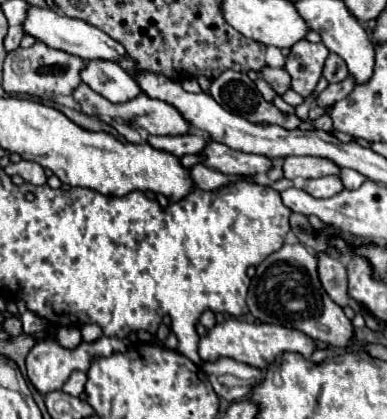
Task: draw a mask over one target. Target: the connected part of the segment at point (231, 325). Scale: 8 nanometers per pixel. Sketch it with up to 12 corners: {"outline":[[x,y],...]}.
{"outline":[[229,318],[199,342],[227,356],[261,370],[283,352],[311,358],[315,340],[277,324]]}

